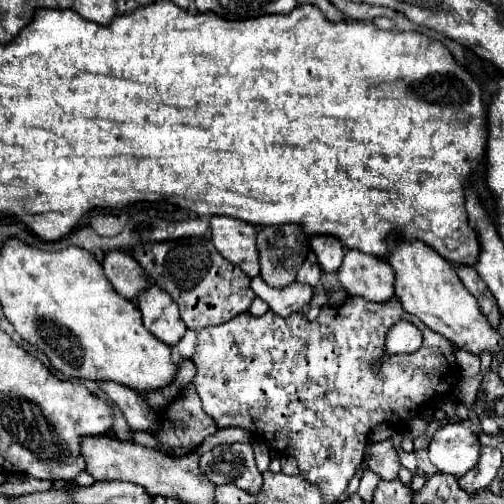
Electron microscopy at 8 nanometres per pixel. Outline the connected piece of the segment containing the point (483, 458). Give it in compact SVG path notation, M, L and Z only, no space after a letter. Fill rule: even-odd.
M482 446L480 448L480 458L478 458L478 464L468 472L464 474L458 482L464 490L468 492L474 492L478 488L488 488L490 482L496 478L498 474L498 468L502 464L502 454L498 448L488 448L488 446Z

